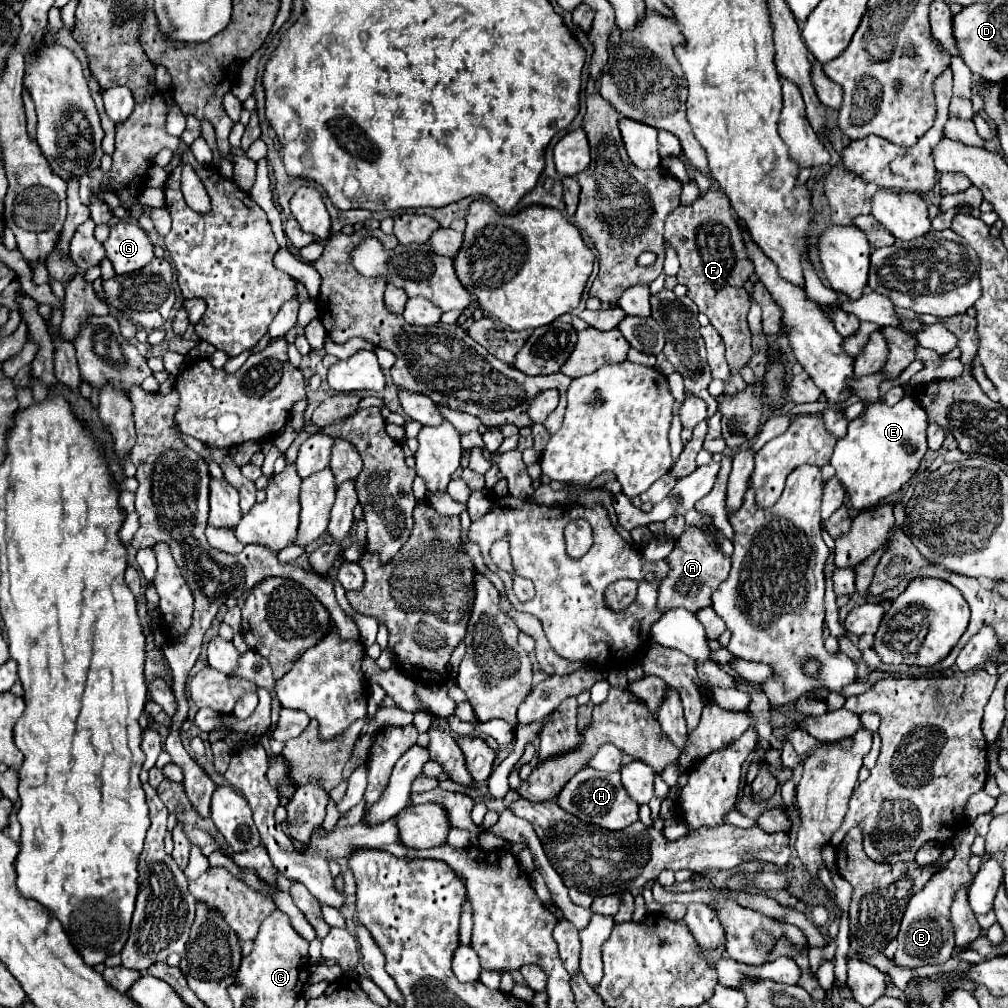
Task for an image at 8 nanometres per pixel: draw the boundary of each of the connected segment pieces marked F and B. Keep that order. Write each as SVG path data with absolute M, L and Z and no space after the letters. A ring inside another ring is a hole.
M711 185L691 205L679 205L665 221L665 241L675 247L681 259L677 281L687 287L687 297L709 317L709 323L719 331L725 343L725 357L733 373L731 379L725 381L725 395L739 393L747 387L739 369L745 367L751 357L751 333L747 327L749 295L745 281L753 275L753 263L747 257L741 233L741 223L717 185Z
M973 825L965 827L953 841L953 849L955 849L955 857L947 863L945 869L937 871L921 891L917 891L909 903L907 909L903 913L901 919L901 929L897 935L899 941L899 949L897 949L897 965L899 967L921 967L921 965L937 965L937 963L945 963L953 951L955 951L955 937L953 937L953 923L949 921L949 909L953 903L953 897L957 893L957 889L969 889L973 875L969 871L969 849L973 845L973 839L977 837L977 831Z

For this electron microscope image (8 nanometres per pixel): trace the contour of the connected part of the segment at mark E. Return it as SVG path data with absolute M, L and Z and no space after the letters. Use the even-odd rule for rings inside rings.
M905 397L893 407L889 407L887 403L869 405L863 417L849 423L847 433L835 445L831 465L835 467L835 471L837 471L835 475L841 479L843 487L849 495L849 501L855 509L863 511L863 509L875 507L881 499L899 491L913 477L913 473L919 469L923 455L927 453L925 431L927 431L927 413L921 405L917 405L917 401L913 397Z

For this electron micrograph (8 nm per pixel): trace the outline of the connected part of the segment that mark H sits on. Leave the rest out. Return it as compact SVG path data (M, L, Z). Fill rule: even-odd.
M585 767L581 773L577 773L559 793L557 803L571 815L579 817L585 823L593 823L597 827L605 827L611 831L619 831L625 829L629 825L633 825L639 817L639 805L635 801L631 801L631 797L625 793L623 785L621 785L621 775L619 773L601 773L595 771L591 767Z

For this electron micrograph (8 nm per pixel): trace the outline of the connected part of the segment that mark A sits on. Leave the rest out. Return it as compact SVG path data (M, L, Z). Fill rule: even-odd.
M685 527L683 535L675 539L675 547L665 561L669 563L669 573L659 585L657 599L661 611L669 611L673 607L687 607L691 613L695 613L701 607L709 607L711 593L719 587L721 581L725 581L731 569L731 559L723 555L715 541L697 527Z

